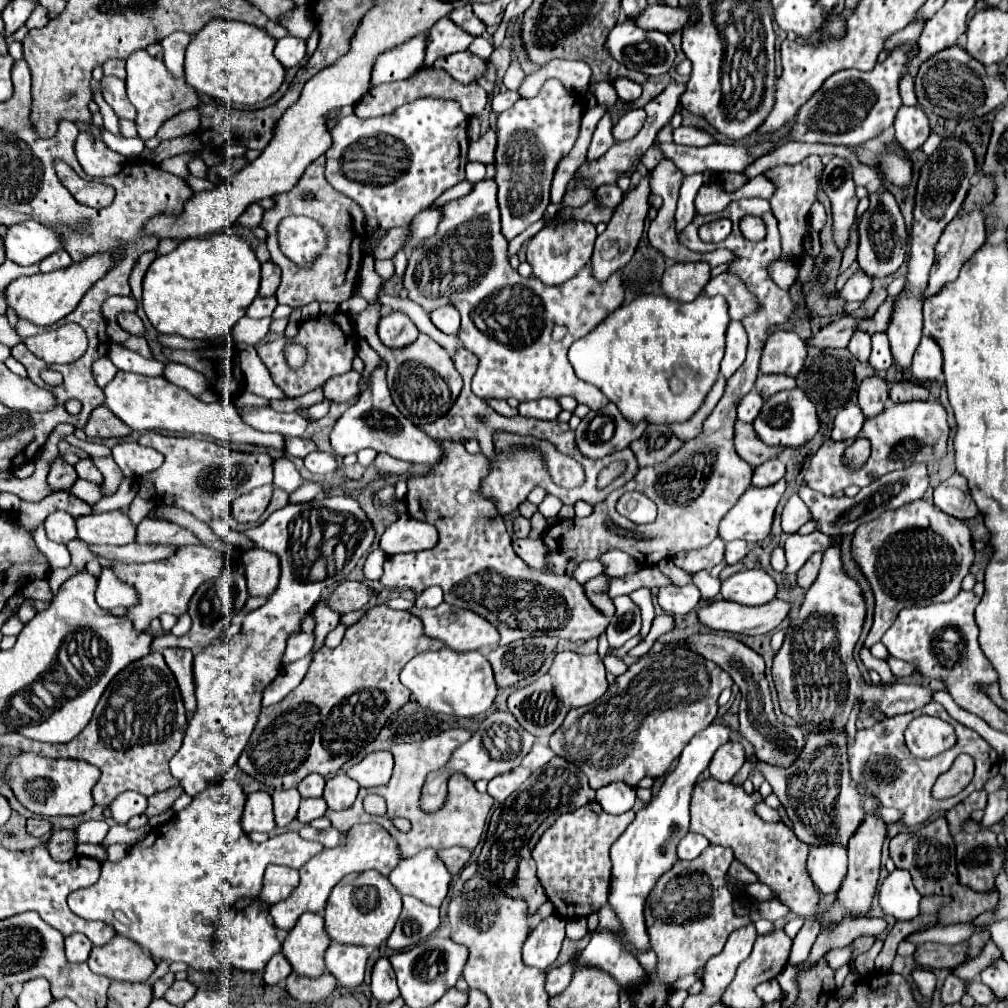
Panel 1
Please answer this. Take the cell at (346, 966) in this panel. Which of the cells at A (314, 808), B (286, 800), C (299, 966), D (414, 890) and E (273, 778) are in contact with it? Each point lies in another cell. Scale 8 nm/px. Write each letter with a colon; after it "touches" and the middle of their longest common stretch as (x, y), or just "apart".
A: apart
B: apart
C: touches (324, 956)
D: apart
E: apart

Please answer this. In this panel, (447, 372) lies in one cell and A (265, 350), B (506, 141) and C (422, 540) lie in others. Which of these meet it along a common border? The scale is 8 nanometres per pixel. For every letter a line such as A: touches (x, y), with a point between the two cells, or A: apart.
A: touches (354, 327)
B: apart
C: apart

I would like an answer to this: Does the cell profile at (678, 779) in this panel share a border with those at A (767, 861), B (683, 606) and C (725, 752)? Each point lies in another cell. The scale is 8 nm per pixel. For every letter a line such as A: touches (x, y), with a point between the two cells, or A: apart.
A: touches (689, 807)
B: apart
C: touches (715, 751)

